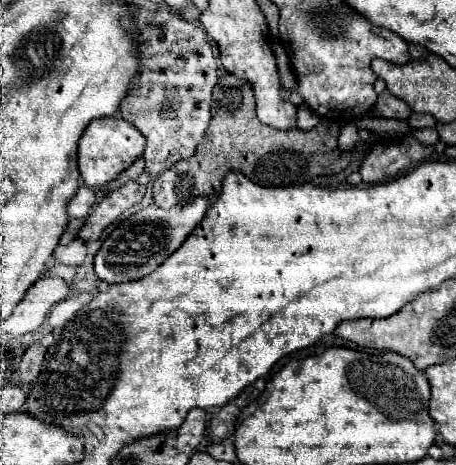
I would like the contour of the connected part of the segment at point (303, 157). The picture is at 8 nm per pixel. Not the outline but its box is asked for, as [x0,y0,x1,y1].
[153,75,347,209]

